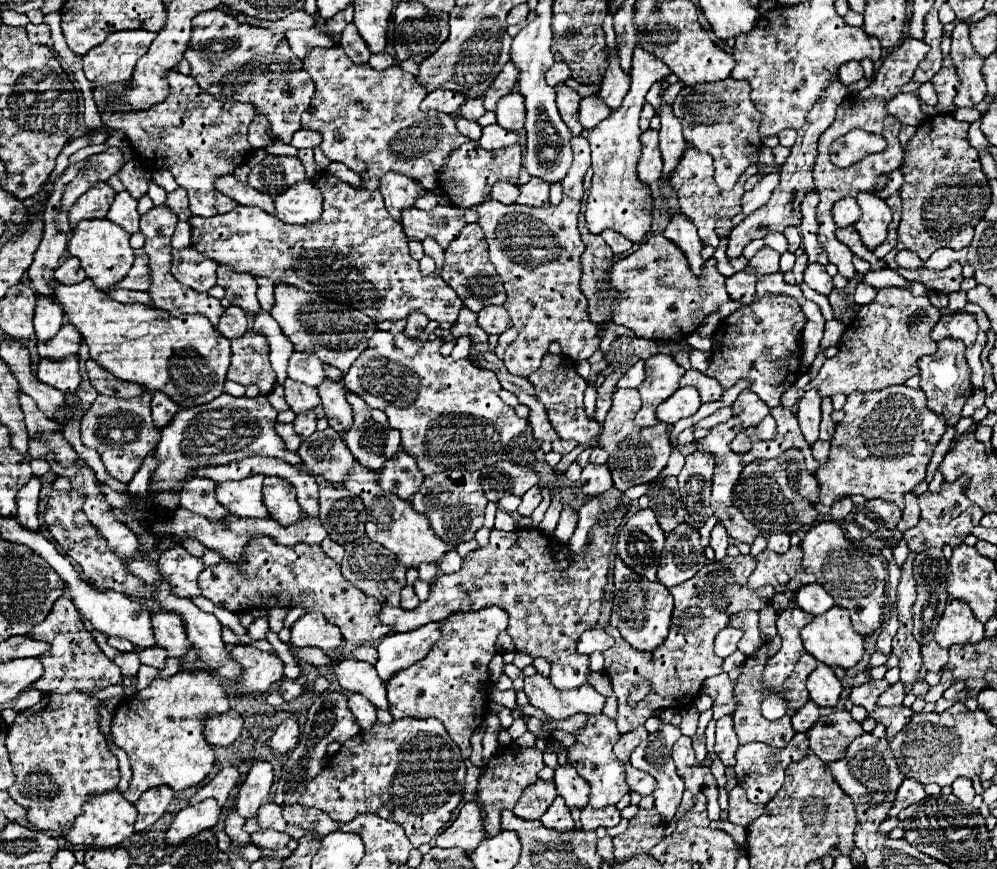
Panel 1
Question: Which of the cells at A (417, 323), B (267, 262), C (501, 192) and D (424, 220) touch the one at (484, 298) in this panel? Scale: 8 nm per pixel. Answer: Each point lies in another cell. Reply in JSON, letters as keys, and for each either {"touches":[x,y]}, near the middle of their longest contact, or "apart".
{"A":"apart","B":{"touches":[453,289]},"C":"apart","D":{"touches":[455,238]}}

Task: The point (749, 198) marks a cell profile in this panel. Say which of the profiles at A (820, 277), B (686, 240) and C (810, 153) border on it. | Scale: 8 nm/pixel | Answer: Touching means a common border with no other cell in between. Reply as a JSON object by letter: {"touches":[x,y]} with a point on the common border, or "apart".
{"A":"apart","B":"apart","C":{"touches":[769,198]}}

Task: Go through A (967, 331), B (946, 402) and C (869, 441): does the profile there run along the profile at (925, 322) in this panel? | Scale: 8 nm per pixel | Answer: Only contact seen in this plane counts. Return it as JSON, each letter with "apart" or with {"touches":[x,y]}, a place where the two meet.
{"A":{"touches":[932,328]},"B":{"touches":[925,355]},"C":{"touches":[875,390]}}

